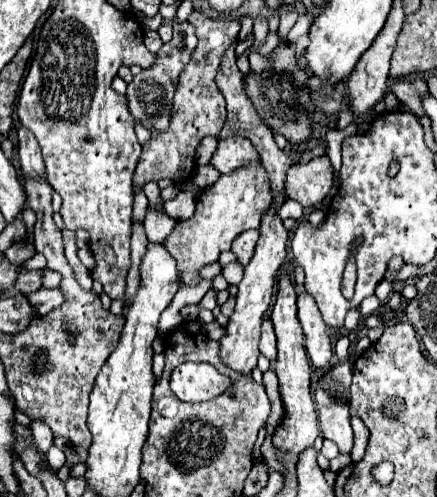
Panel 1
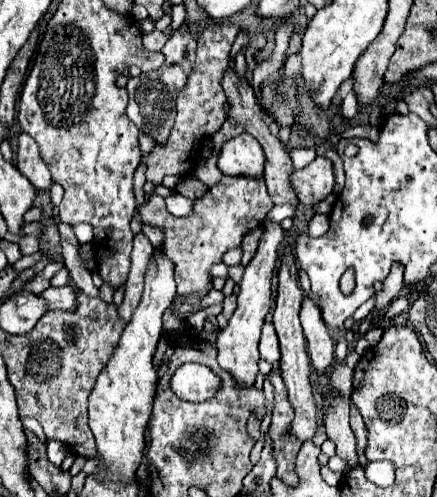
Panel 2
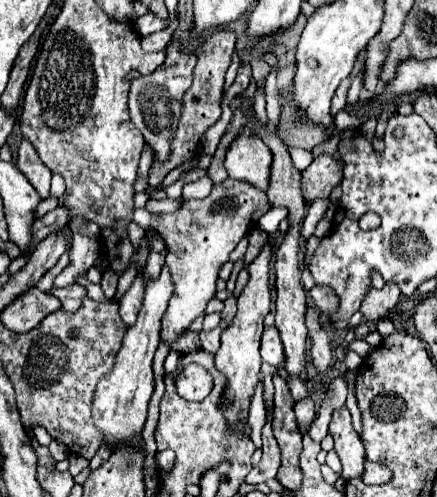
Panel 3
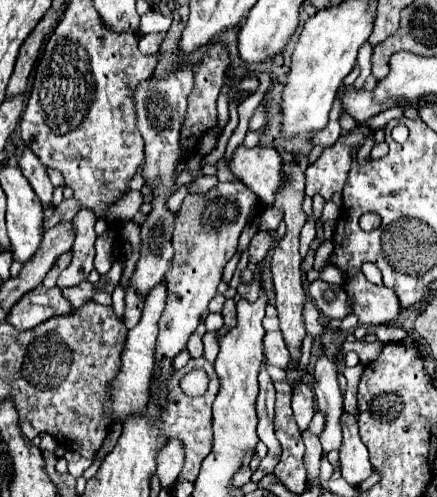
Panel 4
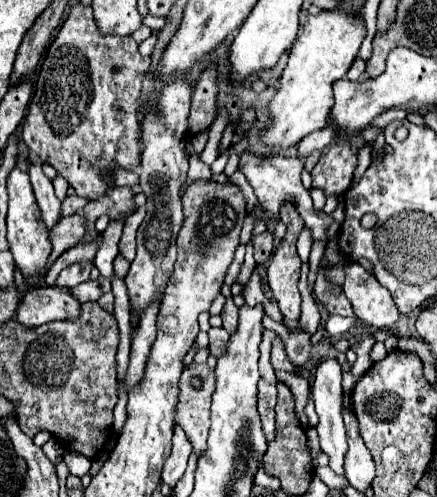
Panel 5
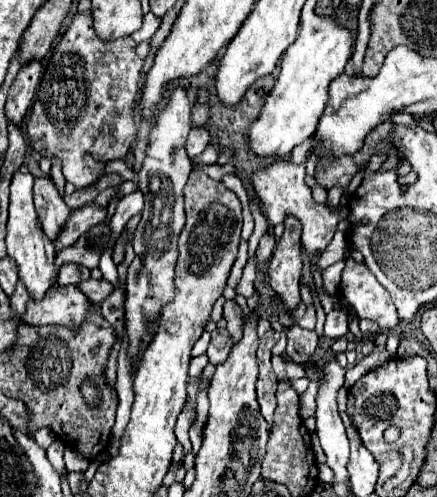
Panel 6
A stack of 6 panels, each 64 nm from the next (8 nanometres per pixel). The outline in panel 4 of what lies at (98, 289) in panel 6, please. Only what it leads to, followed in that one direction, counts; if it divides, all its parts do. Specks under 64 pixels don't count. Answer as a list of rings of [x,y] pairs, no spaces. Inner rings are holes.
[[[82,282],[78,286],[72,286],[72,288],[66,288],[64,290],[64,296],[72,302],[72,308],[78,310],[82,304],[86,304],[88,300],[92,300],[94,292],[98,290],[98,284],[92,284],[92,282]]]

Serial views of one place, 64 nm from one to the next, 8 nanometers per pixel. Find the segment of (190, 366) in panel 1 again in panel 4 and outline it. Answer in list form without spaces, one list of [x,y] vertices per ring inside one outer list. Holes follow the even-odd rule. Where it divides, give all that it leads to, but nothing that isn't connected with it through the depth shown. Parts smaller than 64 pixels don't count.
[[[194,370],[188,376],[184,376],[184,380],[182,380],[180,386],[182,386],[182,390],[188,396],[200,396],[208,388],[208,376],[206,376],[204,370]]]

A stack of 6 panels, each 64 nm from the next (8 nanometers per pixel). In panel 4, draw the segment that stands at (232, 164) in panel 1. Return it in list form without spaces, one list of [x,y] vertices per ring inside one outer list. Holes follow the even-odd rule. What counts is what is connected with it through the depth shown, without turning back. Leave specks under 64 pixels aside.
[[[238,146],[230,170],[240,176],[264,206],[274,206],[276,192],[284,186],[284,160],[278,150]]]

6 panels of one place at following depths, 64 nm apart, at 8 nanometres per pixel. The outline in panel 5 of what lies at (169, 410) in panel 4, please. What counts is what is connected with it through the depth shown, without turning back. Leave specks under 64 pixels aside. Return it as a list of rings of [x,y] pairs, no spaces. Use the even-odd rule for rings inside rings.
[[[192,362],[180,378],[180,404],[176,410],[176,424],[184,428],[194,452],[200,456],[206,450],[210,430],[210,396],[214,392],[214,372],[206,364]],[[192,380],[200,380],[200,388]]]

